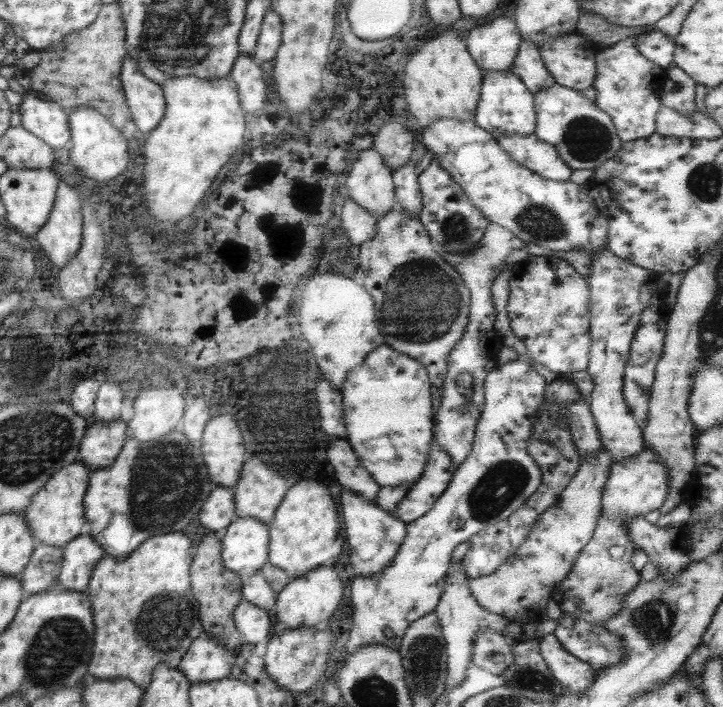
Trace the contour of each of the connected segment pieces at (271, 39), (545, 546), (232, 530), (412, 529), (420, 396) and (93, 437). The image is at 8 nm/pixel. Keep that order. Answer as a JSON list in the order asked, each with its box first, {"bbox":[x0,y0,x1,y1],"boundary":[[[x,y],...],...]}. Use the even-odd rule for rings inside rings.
[{"bbox":[253,9,282,63],"boundary":[[[268,9],[264,15],[260,34],[254,48],[253,60],[259,63],[270,62],[276,56],[282,38],[282,20],[276,12]]]},{"bbox":[468,448,613,621],"boundary":[[[599,448],[599,452],[581,460],[578,472],[562,490],[558,502],[540,514],[540,520],[536,520],[528,538],[502,566],[496,568],[496,572],[476,579],[468,578],[470,593],[482,608],[510,621],[526,615],[537,617],[545,610],[553,596],[554,585],[559,585],[570,572],[579,552],[592,538],[602,513],[602,490],[613,462],[607,449]]]},{"bbox":[222,518,270,576],"boundary":[[[240,518],[232,521],[222,540],[222,564],[240,576],[254,576],[268,562],[270,536],[264,522],[256,518]]]},{"bbox":[346,360,546,655],"boundary":[[[520,360],[497,365],[486,376],[484,410],[476,424],[471,453],[432,508],[406,523],[406,536],[392,563],[380,572],[356,576],[350,584],[354,620],[346,655],[374,643],[399,650],[408,625],[438,606],[454,548],[484,528],[506,520],[538,490],[542,469],[529,453],[528,440],[534,432],[534,414],[544,400],[546,384],[546,378],[531,363]]]},{"bbox":[341,345,435,464],"boundary":[[[390,345],[370,351],[362,365],[346,375],[341,390],[346,437],[353,451],[360,454],[368,438],[398,434],[404,438],[406,448],[424,456],[414,462],[406,458],[406,464],[426,464],[435,425],[430,385],[426,368],[406,353],[396,351]]]},{"bbox":[79,418,127,470],"boundary":[[[122,418],[116,422],[94,422],[86,429],[79,446],[81,462],[93,470],[112,466],[127,439],[126,431],[127,423]]]}]

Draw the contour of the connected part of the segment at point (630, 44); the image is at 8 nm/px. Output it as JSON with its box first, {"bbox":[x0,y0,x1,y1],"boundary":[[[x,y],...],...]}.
{"bbox":[595,36,667,142],"boundary":[[[630,36],[608,45],[596,54],[595,102],[612,117],[616,134],[623,142],[646,138],[656,132],[656,115],[662,108],[660,91],[667,79],[667,72],[646,59],[638,49],[638,36]]]}

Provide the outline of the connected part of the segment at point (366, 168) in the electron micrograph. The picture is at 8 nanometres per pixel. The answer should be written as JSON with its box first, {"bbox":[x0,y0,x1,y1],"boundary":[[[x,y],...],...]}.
{"bbox":[347,149,396,218],"boundary":[[[376,149],[362,150],[354,160],[354,190],[348,190],[347,197],[376,218],[396,206],[391,169]]]}

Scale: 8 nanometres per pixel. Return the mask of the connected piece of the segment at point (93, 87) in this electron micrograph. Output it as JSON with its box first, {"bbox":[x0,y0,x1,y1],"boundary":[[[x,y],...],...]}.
{"bbox":[22,1,133,132],"boundary":[[[114,1],[103,4],[95,21],[88,27],[64,35],[48,49],[40,49],[40,62],[31,70],[22,71],[31,80],[32,89],[29,91],[60,104],[67,115],[78,106],[88,106],[104,114],[104,118],[122,132],[133,119],[120,80],[122,60],[127,54],[126,26],[120,4]]]}

